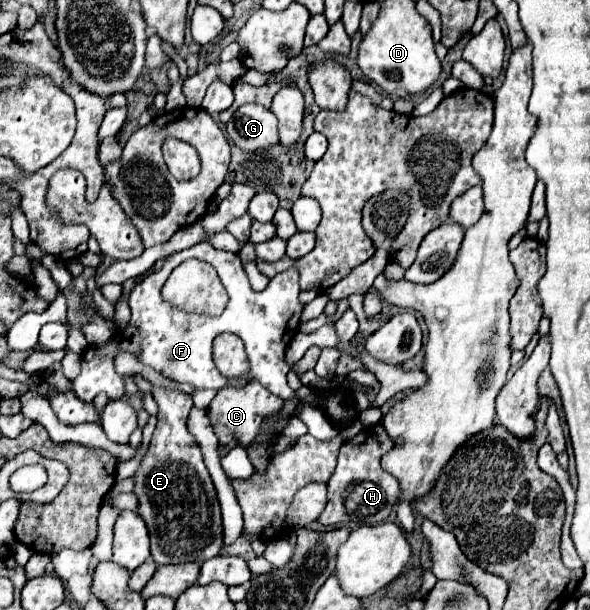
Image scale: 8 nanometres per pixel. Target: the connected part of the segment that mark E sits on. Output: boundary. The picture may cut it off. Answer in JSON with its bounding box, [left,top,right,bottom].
[133,388,223,566]

